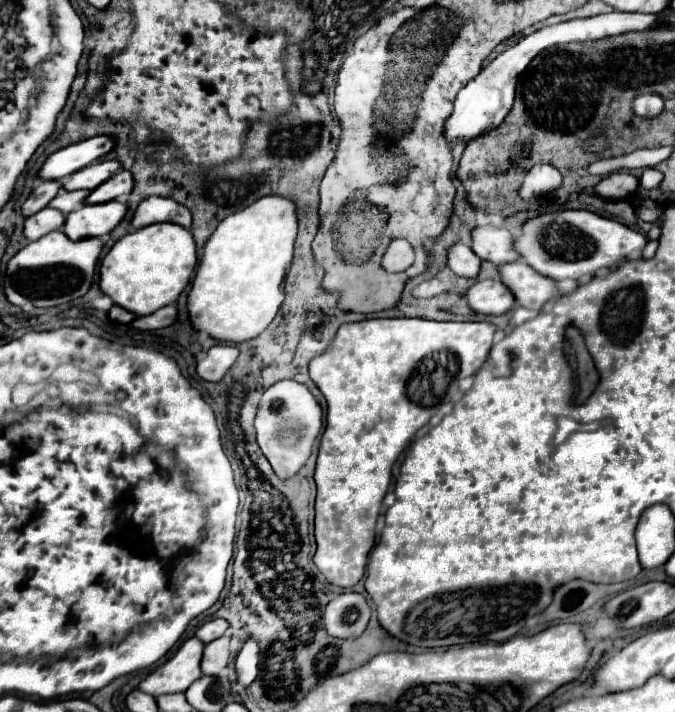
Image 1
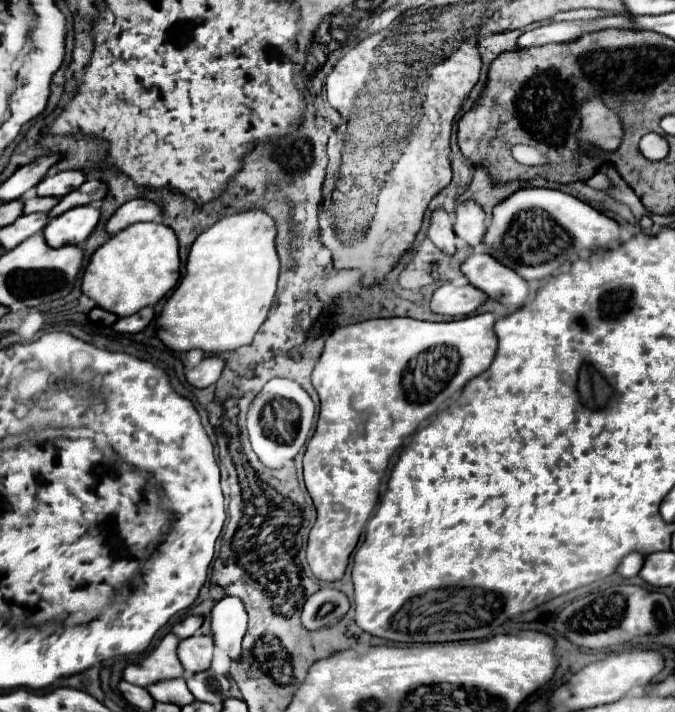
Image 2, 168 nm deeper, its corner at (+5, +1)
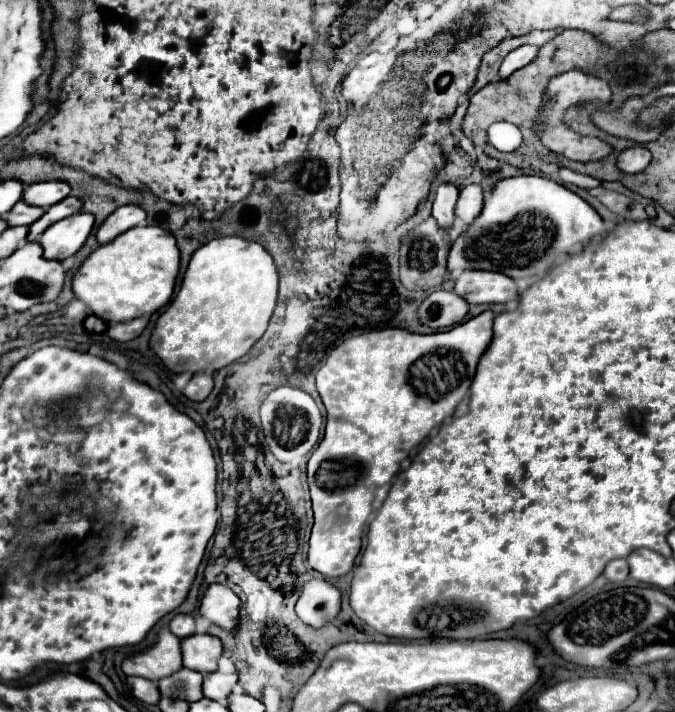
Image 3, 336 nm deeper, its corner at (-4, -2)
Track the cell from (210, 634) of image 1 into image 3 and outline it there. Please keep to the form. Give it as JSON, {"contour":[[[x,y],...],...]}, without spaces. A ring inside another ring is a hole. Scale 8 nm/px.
{"contour":[[[176,615],[176,617],[172,617],[172,621],[170,621],[170,631],[176,635],[176,637],[180,637],[180,639],[184,639],[184,637],[188,637],[188,635],[192,635],[194,633],[194,619],[192,619],[192,615]]]}

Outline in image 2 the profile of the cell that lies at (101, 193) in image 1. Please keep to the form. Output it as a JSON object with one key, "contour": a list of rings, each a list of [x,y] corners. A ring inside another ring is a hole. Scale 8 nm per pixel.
{"contour":[[[87,180],[83,186],[79,186],[77,190],[73,190],[71,194],[63,196],[59,200],[59,204],[49,212],[51,216],[59,216],[69,208],[75,206],[85,206],[85,204],[99,204],[103,200],[103,194],[107,194],[107,186],[103,186],[103,182],[95,182],[95,180]]]}

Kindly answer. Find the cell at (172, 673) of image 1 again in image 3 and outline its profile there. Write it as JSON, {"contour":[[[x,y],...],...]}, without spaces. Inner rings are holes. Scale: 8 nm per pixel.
{"contour":[[[160,631],[150,649],[130,655],[122,661],[122,671],[126,675],[146,677],[150,681],[158,681],[176,673],[182,667],[180,655],[180,639],[170,631]]]}

